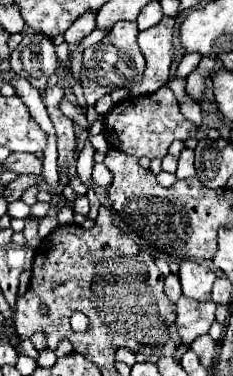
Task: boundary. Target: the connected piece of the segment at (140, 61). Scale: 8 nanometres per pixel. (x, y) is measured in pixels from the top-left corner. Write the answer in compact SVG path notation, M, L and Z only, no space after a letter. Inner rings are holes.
M119 21L113 25L113 29L107 33L103 41L97 45L91 45L83 53L83 69L81 69L81 87L85 101L89 105L89 115L95 117L95 103L99 97L109 95L113 89L127 87L131 89L135 83L141 81L141 75L145 71L145 57L137 45L137 23Z

